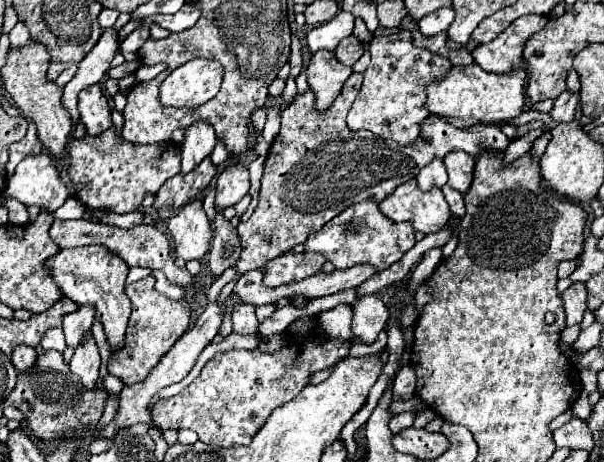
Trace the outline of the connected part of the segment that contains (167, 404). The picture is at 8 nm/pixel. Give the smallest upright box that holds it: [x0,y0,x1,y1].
[153,334,351,446]

